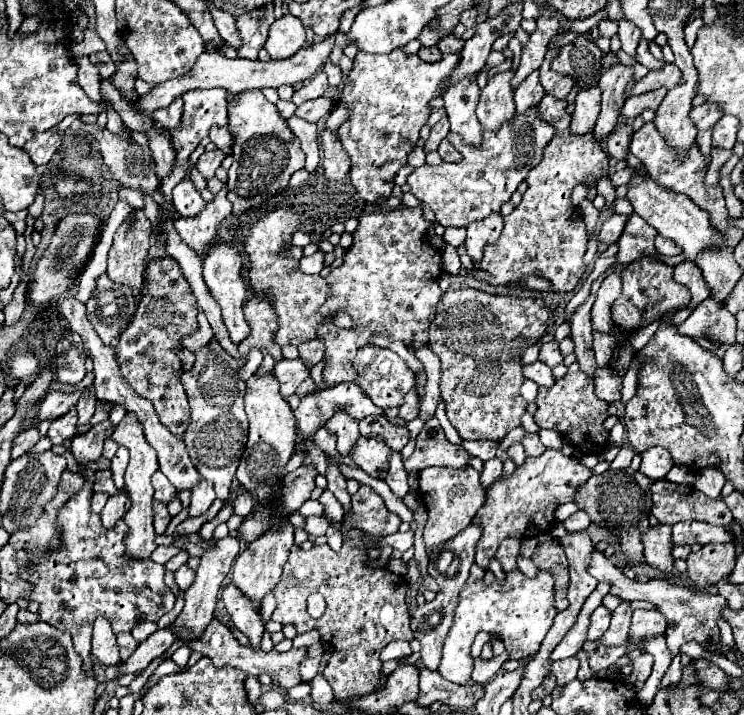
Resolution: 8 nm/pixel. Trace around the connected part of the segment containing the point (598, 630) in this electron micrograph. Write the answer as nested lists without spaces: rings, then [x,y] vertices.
[[[601,604],[599,608],[595,608],[595,612],[591,614],[591,626],[589,626],[589,640],[599,640],[603,636],[603,632],[607,632],[609,628],[609,620],[611,620],[611,612]]]

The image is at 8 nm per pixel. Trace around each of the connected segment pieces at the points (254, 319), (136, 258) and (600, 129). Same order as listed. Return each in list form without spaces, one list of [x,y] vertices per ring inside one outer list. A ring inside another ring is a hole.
[[[253,296],[251,300],[245,302],[243,306],[245,310],[245,318],[251,326],[251,334],[247,340],[243,340],[239,344],[239,352],[243,354],[243,360],[247,360],[247,352],[251,348],[267,348],[269,354],[275,360],[281,360],[281,348],[279,344],[275,344],[275,328],[277,328],[277,316],[271,308],[271,302],[265,300],[263,296]]]
[[[141,210],[133,212],[133,222],[123,222],[109,250],[107,274],[113,282],[139,290],[143,286],[143,260],[147,256],[151,222]]]
[[[619,62],[601,74],[599,88],[601,88],[603,100],[601,100],[601,112],[599,112],[597,124],[593,128],[593,134],[599,142],[613,132],[617,118],[621,114],[621,108],[625,104],[625,98],[623,98],[625,88],[631,80],[633,80],[633,68],[623,66]]]

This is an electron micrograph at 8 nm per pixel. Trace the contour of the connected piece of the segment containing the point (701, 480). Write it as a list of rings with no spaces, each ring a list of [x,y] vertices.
[[[703,468],[695,476],[695,488],[699,492],[707,494],[709,498],[719,498],[723,484],[725,484],[723,474],[719,470],[715,470],[715,468]]]

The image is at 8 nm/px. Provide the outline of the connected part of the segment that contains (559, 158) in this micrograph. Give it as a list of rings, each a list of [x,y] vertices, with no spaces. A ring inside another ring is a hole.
[[[547,94],[539,102],[539,116],[551,122],[557,128],[557,134],[547,144],[541,164],[529,172],[529,190],[523,194],[521,204],[505,216],[501,238],[483,248],[483,258],[475,264],[475,270],[489,272],[493,276],[489,284],[511,288],[517,288],[525,274],[538,272],[540,278],[552,283],[554,291],[566,293],[576,287],[586,270],[583,257],[587,250],[587,230],[579,208],[571,204],[571,190],[579,182],[585,186],[595,184],[609,162],[603,148],[591,140],[591,132],[585,132],[583,136],[571,132],[571,114],[567,112],[565,100],[555,100],[555,96]]]

